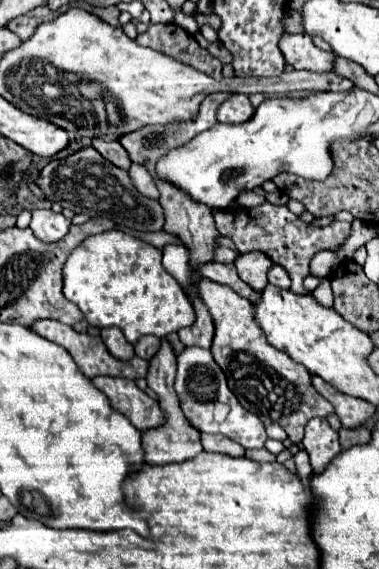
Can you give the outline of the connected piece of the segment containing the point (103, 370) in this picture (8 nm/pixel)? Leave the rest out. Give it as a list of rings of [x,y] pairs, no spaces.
[[[38,320],[32,330],[38,332],[40,336],[44,336],[46,340],[64,346],[64,348],[72,354],[72,358],[74,358],[74,362],[78,364],[78,368],[80,368],[88,378],[96,378],[96,376],[114,376],[114,378],[116,378],[116,376],[118,376],[118,378],[136,380],[136,378],[144,378],[144,376],[146,376],[146,370],[148,370],[148,362],[146,362],[146,360],[142,360],[142,358],[138,358],[138,356],[134,356],[132,360],[126,360],[126,362],[114,358],[114,356],[106,350],[106,346],[104,346],[104,342],[100,340],[100,336],[78,334],[78,332],[72,330],[70,326],[60,324],[60,322],[56,322],[56,320]]]

